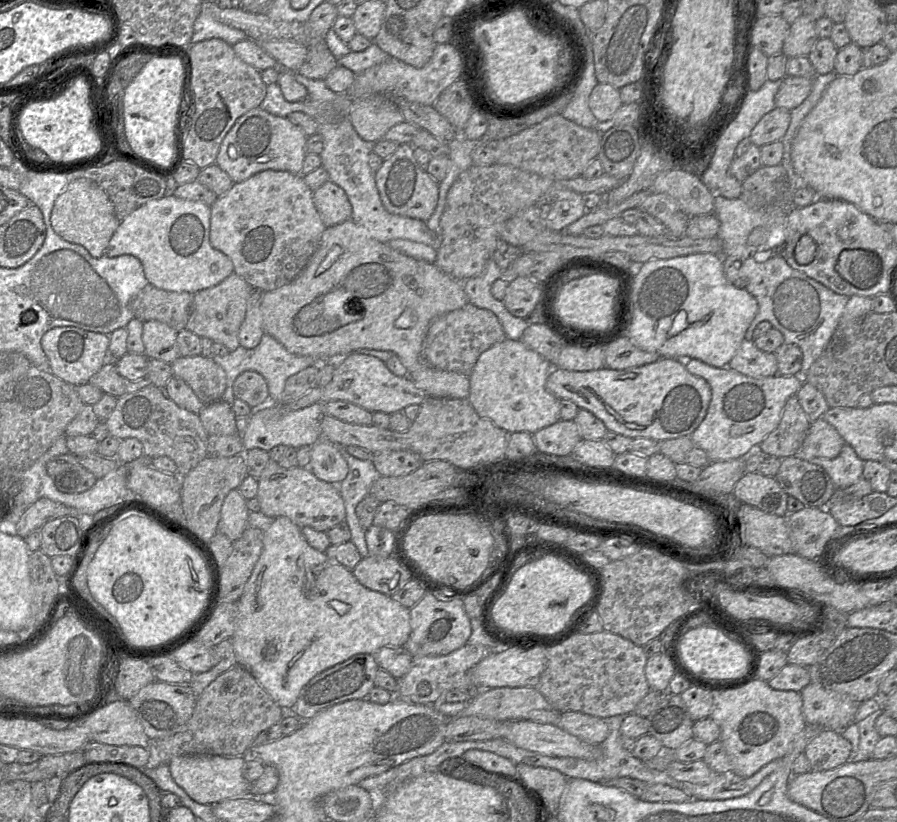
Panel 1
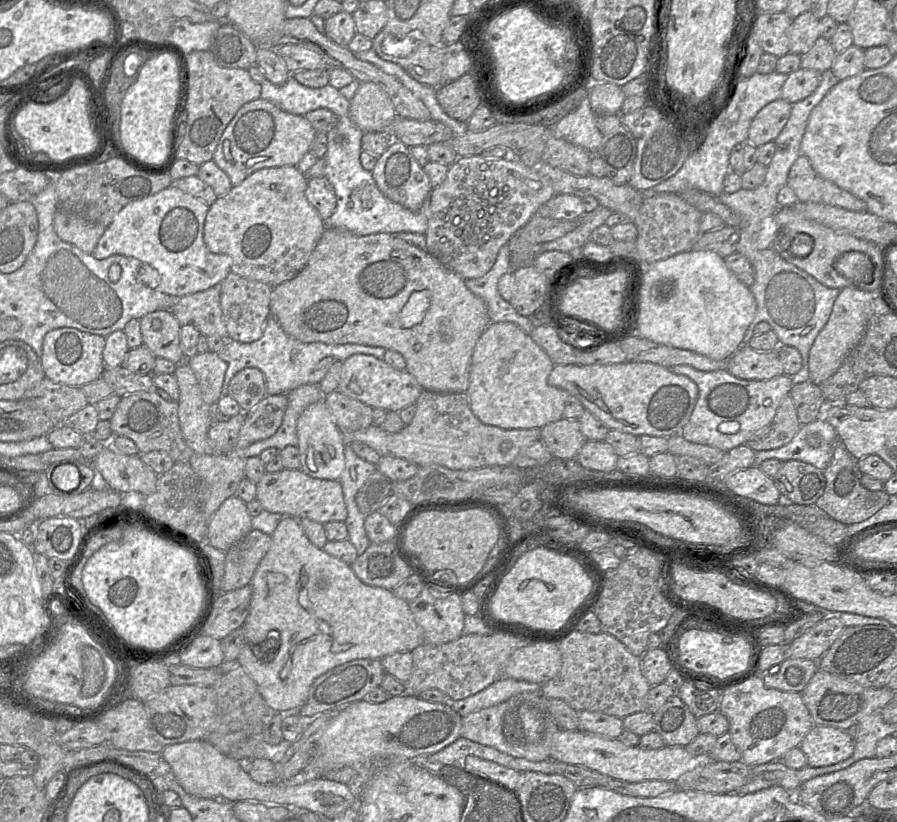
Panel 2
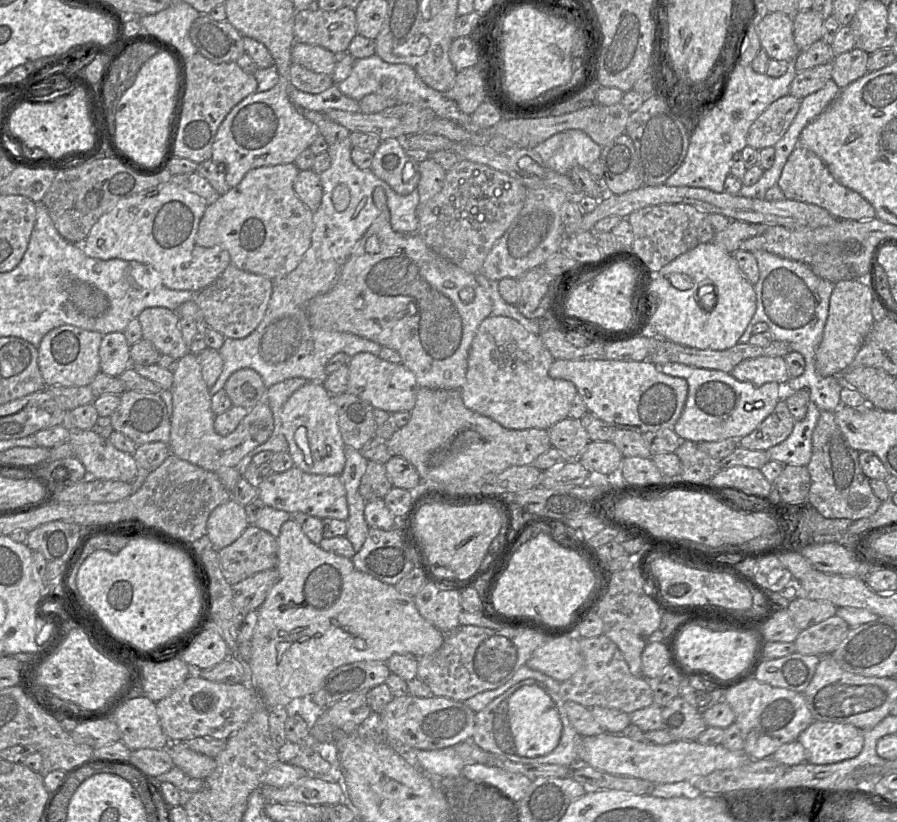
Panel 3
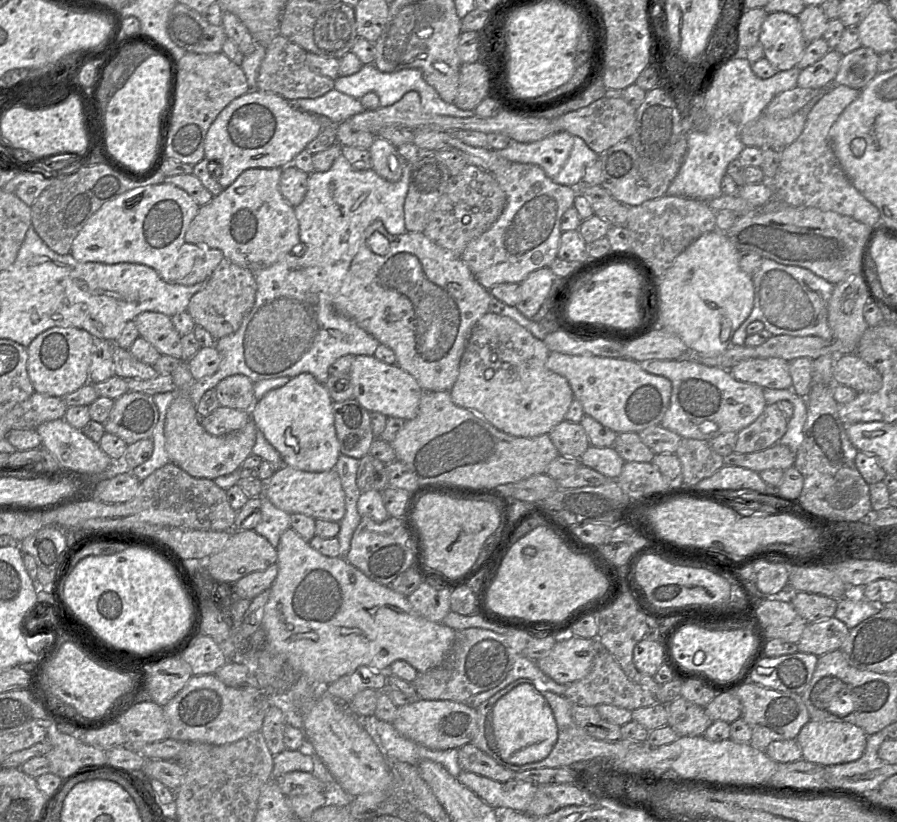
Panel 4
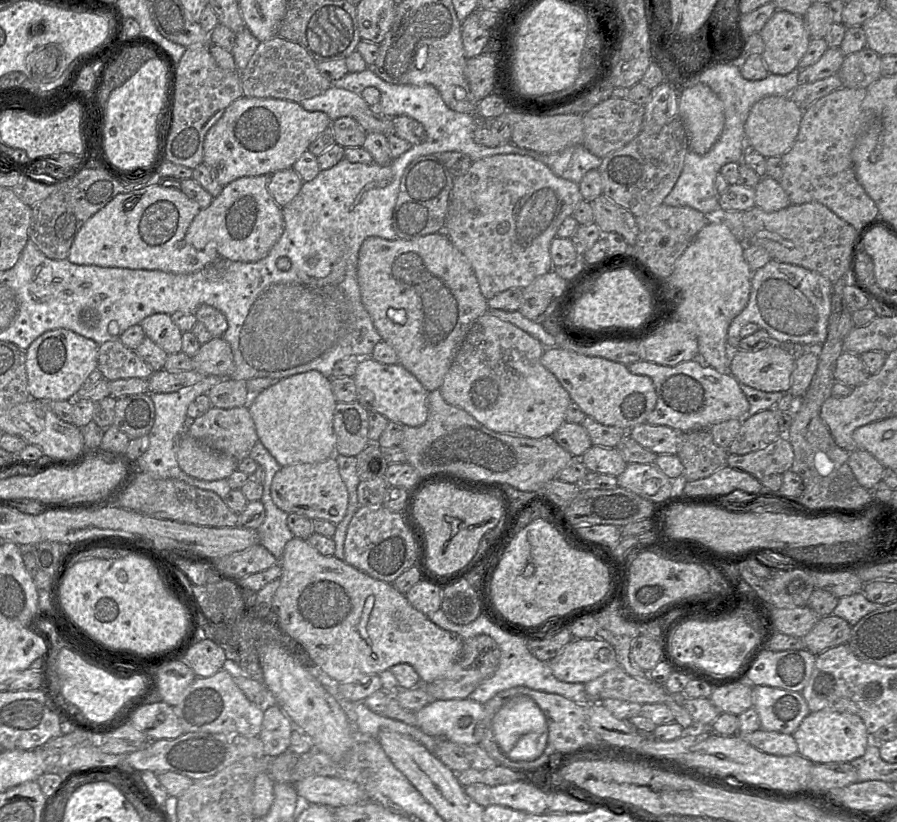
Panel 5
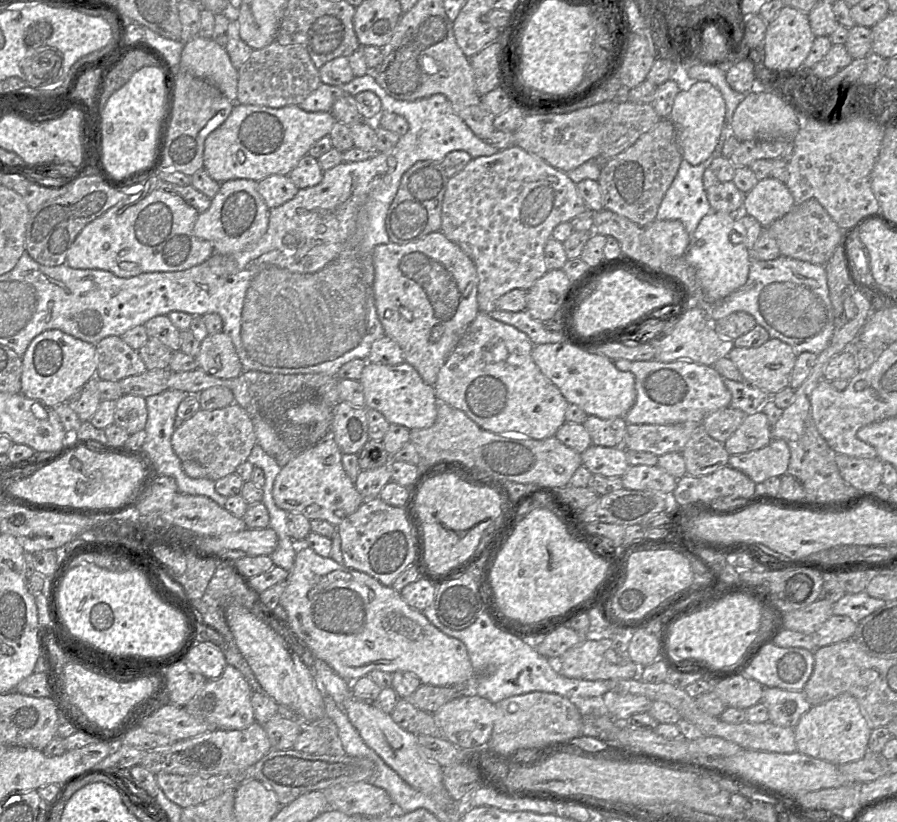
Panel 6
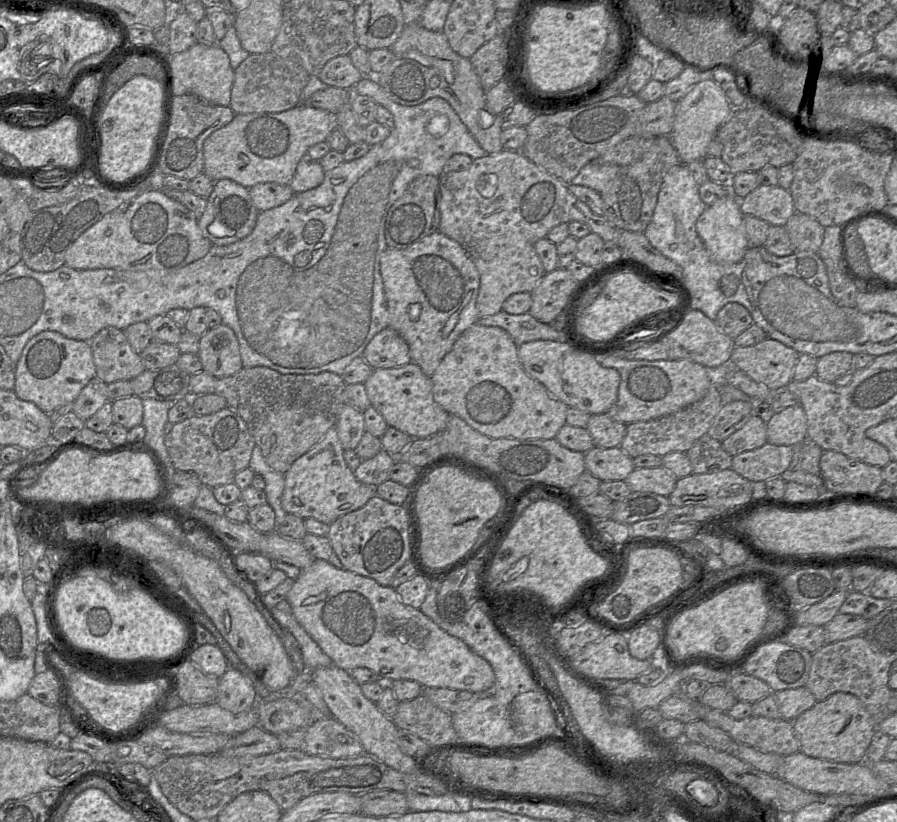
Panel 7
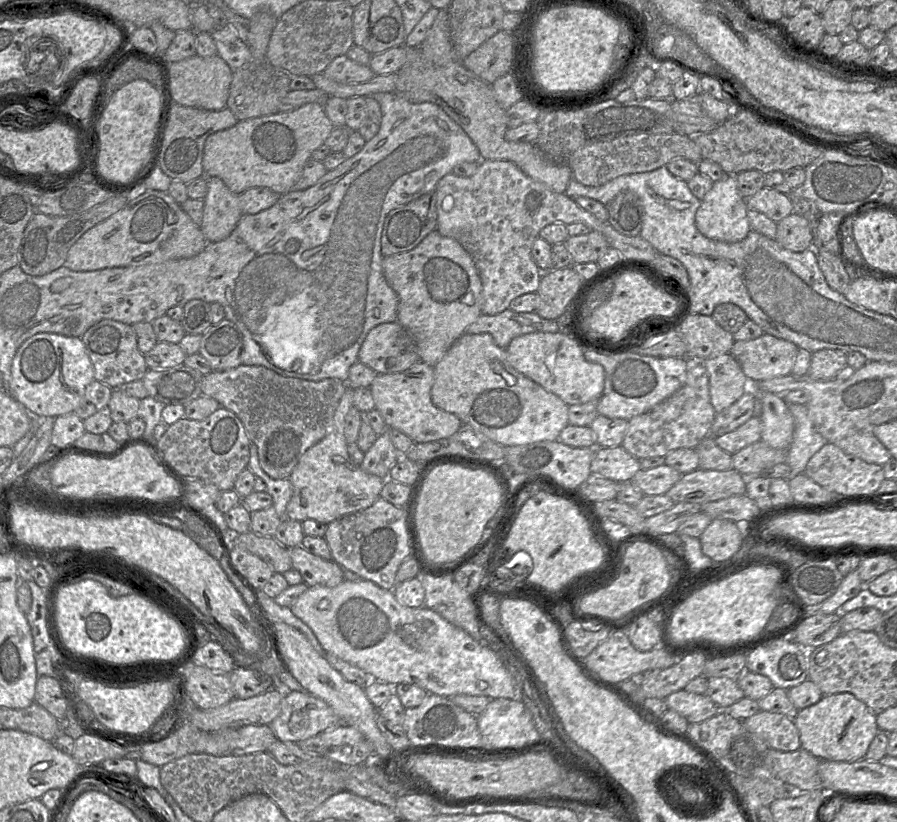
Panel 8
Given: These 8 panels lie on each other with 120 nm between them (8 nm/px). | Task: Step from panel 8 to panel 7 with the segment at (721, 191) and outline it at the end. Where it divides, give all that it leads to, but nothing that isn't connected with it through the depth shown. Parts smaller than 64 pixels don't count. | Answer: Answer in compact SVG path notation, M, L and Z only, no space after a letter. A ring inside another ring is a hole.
M732 193L707 206L696 222L696 230L714 260L734 264L749 249L740 199Z

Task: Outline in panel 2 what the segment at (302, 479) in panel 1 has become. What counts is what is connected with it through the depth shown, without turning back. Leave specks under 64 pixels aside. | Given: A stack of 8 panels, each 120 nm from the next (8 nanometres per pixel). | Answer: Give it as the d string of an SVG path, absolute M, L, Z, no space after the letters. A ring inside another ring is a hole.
M286 469L275 473L265 472L256 484L256 499L263 509L296 519L309 518L315 522L345 522L348 516L343 489L339 480L313 478L300 469Z

